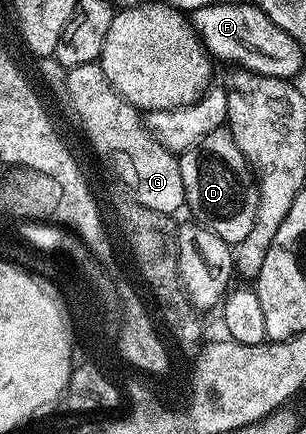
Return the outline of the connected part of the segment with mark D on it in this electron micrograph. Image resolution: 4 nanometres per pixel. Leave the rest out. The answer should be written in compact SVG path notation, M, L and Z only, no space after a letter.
M222 126L214 129L214 133L206 133L204 140L191 151L183 152L179 160L187 210L192 210L199 222L218 233L222 241L239 245L246 233L254 229L260 197L254 186L254 172L232 139L231 131Z

